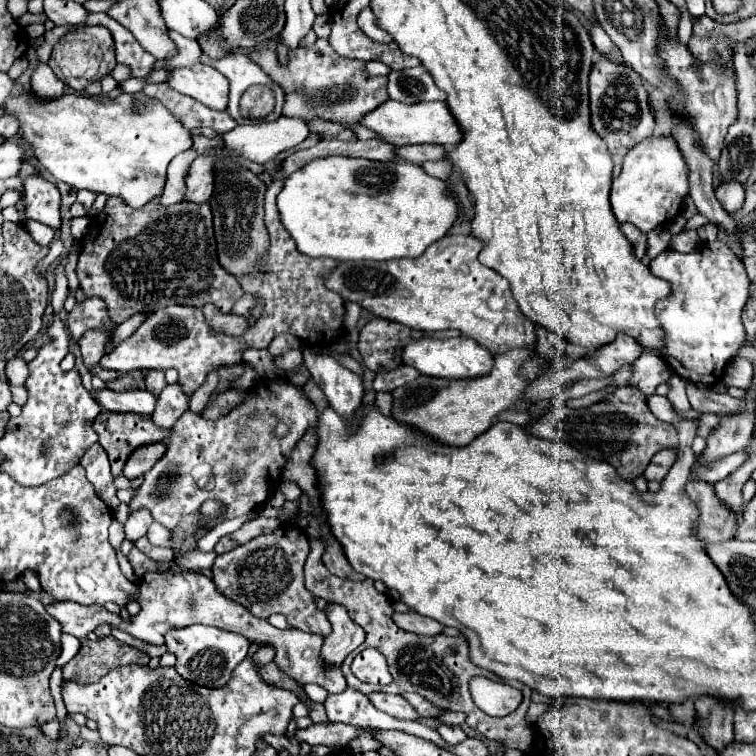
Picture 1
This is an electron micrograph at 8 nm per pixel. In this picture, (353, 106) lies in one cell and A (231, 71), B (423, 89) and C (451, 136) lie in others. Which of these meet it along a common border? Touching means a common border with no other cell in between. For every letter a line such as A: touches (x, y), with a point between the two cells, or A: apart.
A: touches (270, 78)
B: touches (387, 87)
C: touches (373, 110)

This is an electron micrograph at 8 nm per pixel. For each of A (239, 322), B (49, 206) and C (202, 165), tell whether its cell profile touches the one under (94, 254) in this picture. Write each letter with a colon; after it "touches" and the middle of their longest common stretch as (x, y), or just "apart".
A: touches (217, 308)
B: apart
C: touches (194, 203)

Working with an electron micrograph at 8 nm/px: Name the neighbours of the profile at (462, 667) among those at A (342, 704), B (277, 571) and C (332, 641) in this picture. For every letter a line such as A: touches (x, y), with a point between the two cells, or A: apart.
A: touches (357, 690)
B: touches (303, 569)
C: touches (353, 623)

